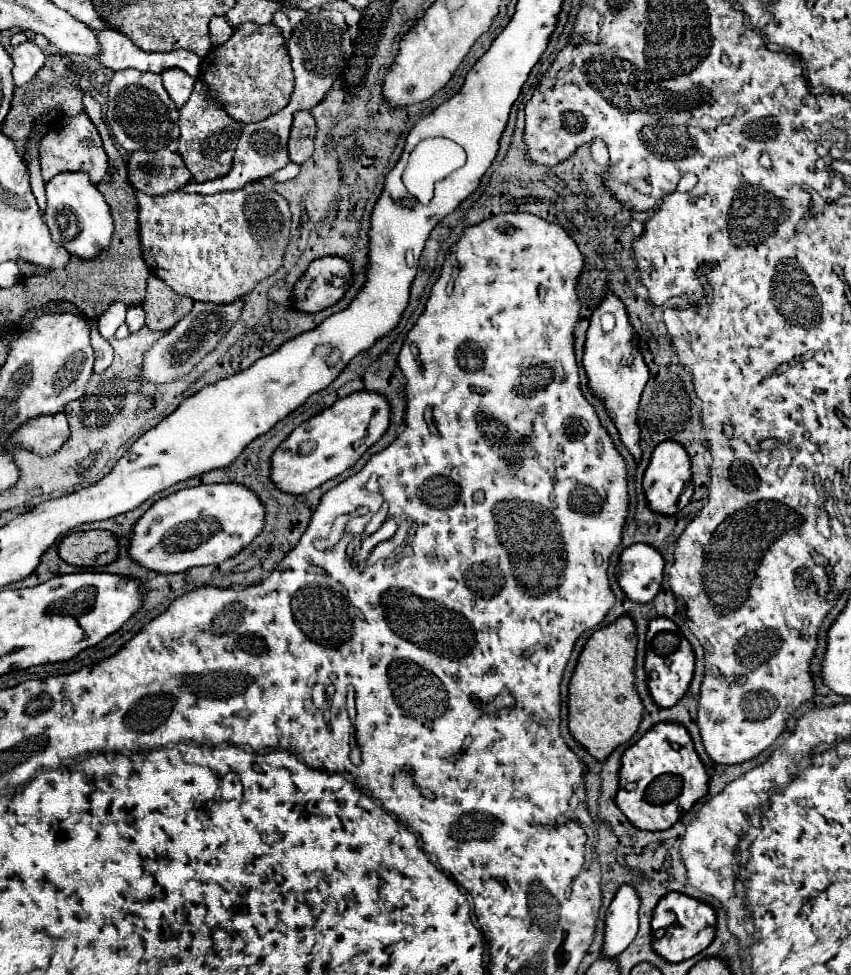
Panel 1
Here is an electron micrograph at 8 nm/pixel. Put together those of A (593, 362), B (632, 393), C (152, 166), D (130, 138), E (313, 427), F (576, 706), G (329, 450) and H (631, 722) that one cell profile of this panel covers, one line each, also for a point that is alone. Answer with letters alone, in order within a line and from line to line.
A B
C
D
E G
F H

